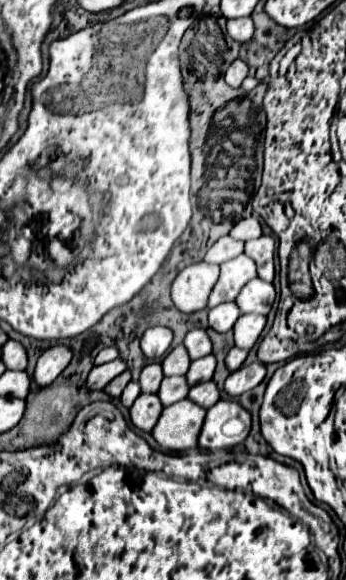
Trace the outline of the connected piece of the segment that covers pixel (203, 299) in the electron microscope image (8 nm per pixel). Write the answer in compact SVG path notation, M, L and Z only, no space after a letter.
M199 261L185 267L171 287L175 307L183 313L207 309L207 299L217 279L219 279L219 265Z

